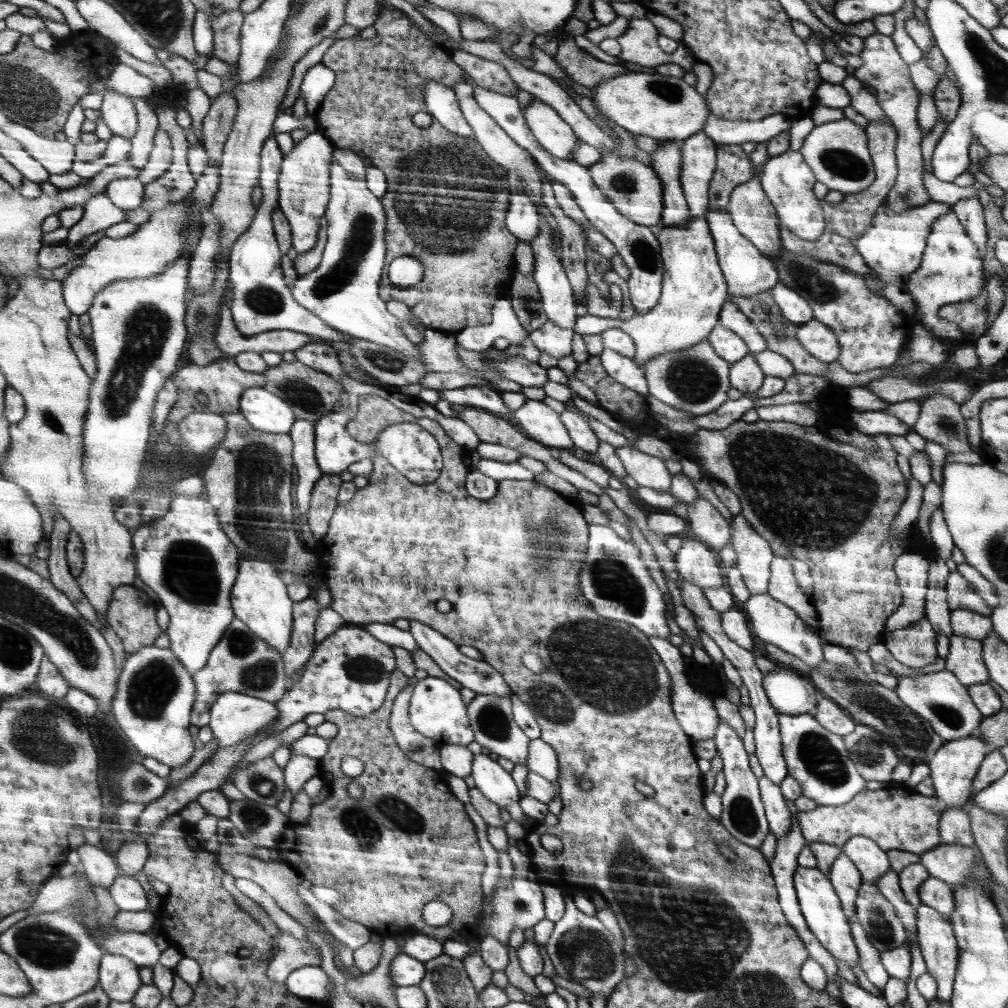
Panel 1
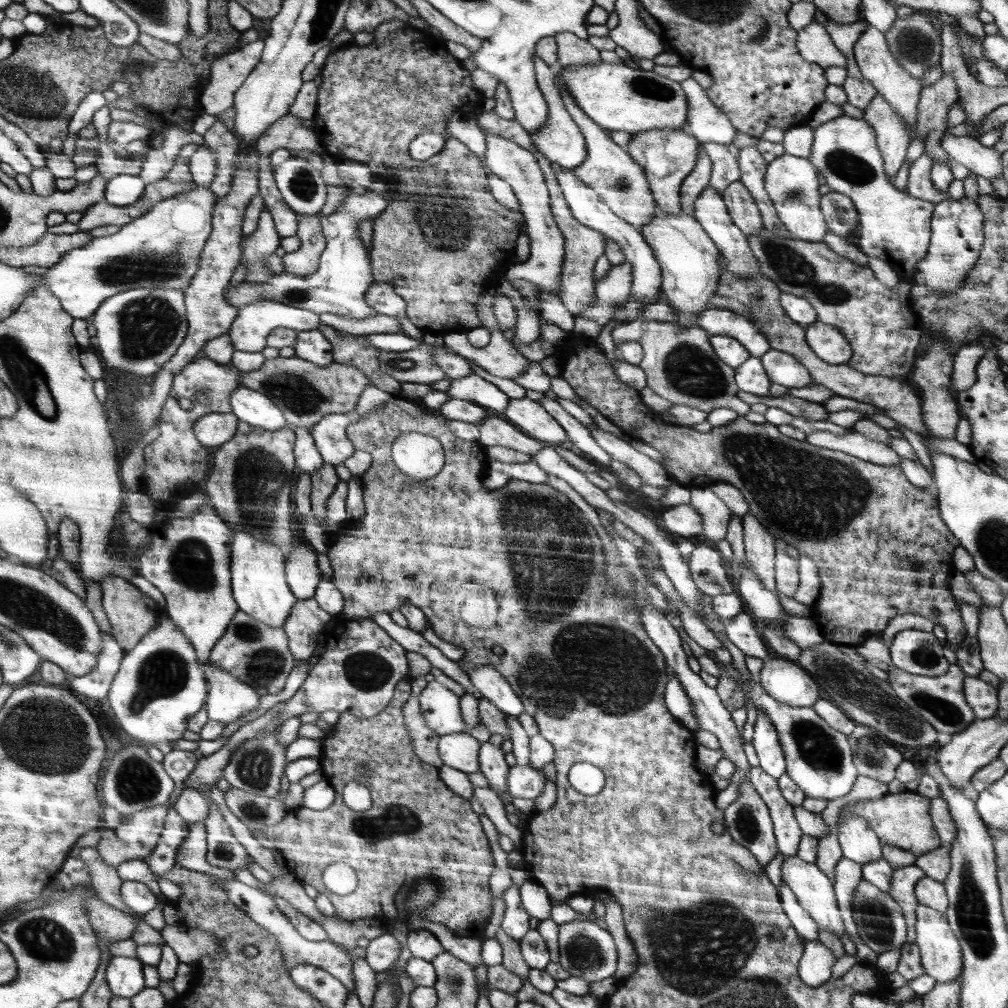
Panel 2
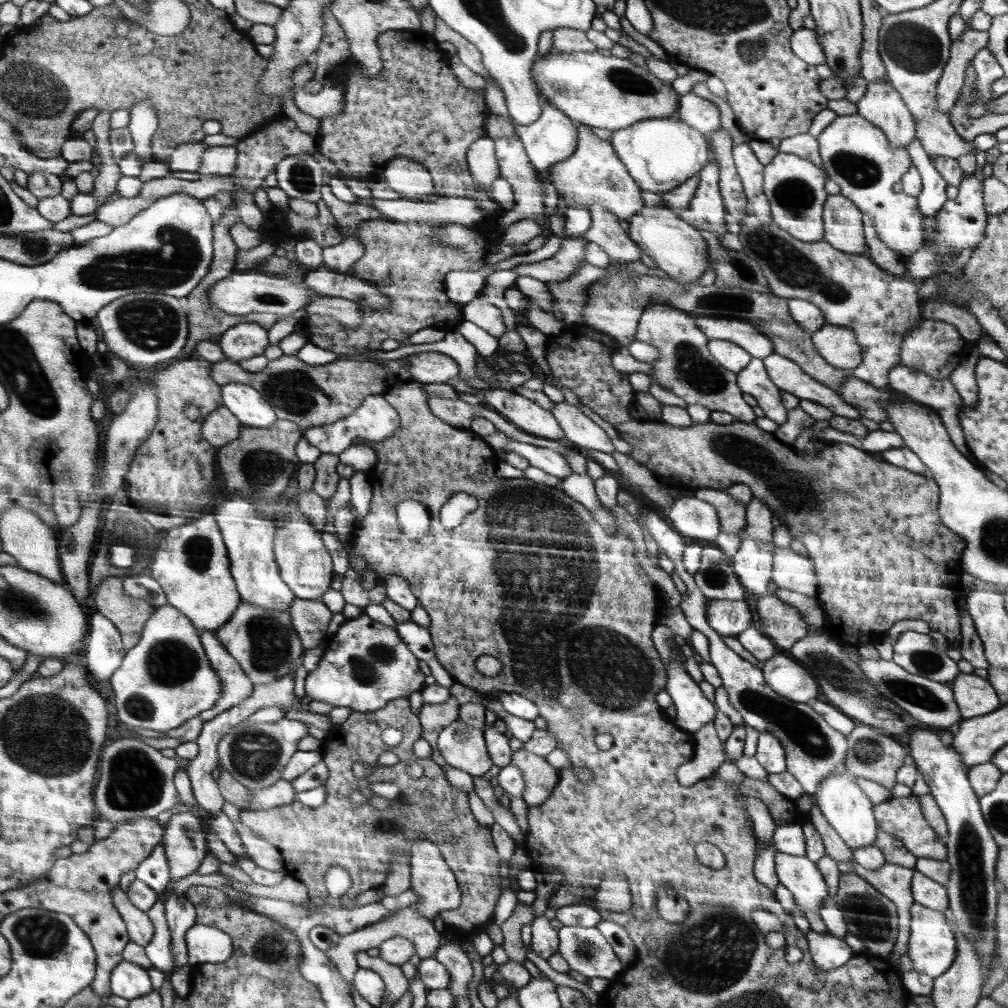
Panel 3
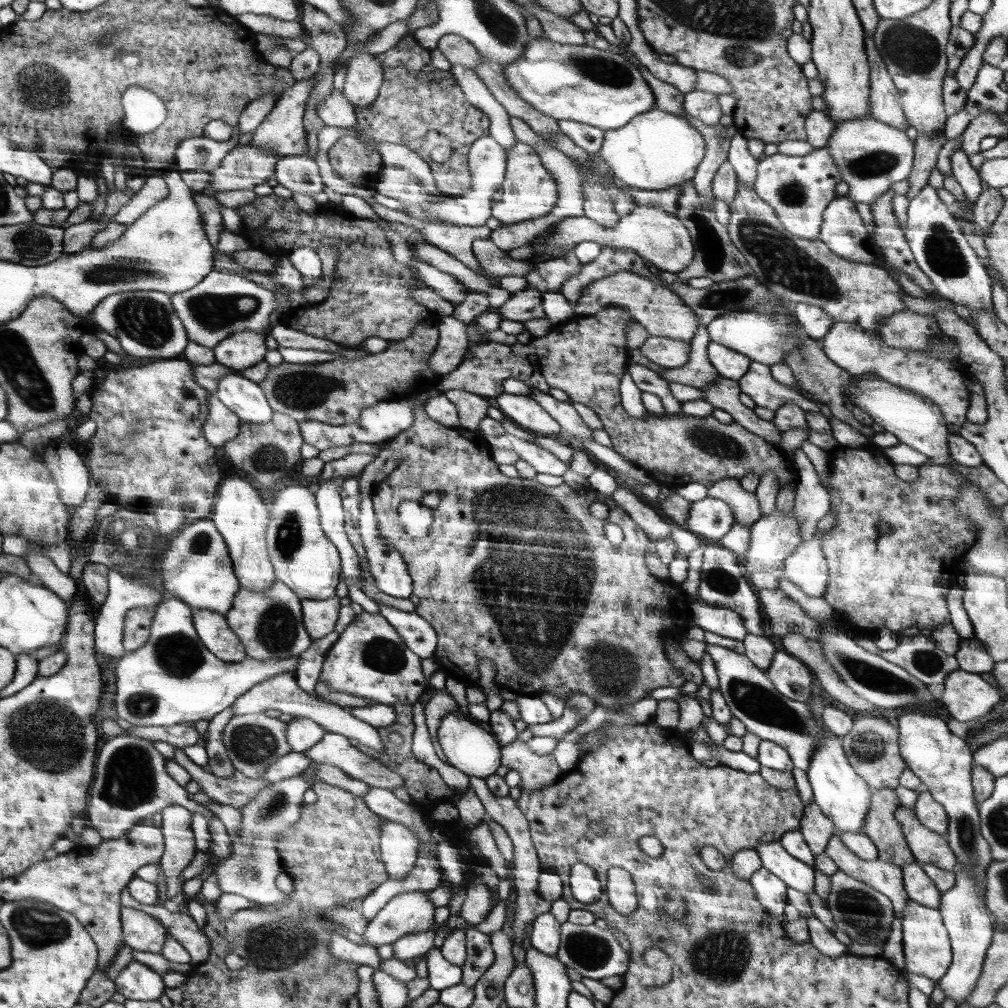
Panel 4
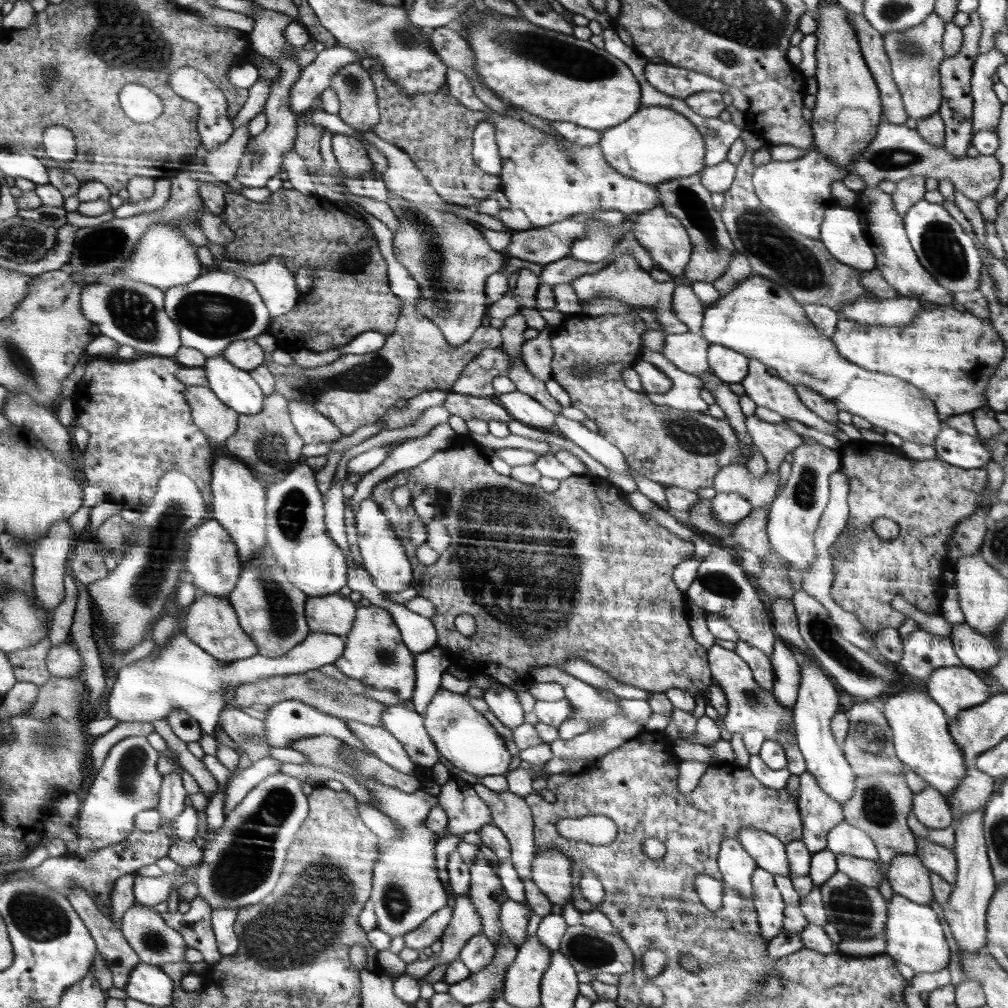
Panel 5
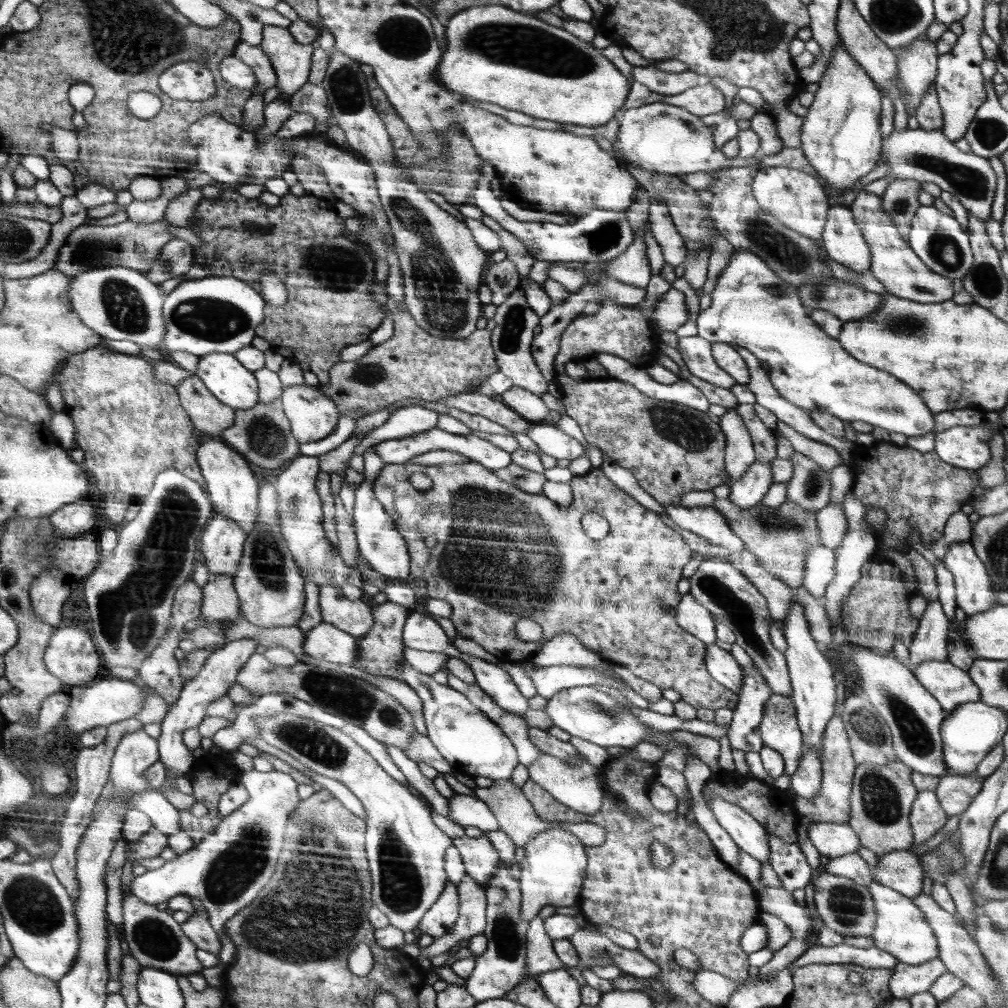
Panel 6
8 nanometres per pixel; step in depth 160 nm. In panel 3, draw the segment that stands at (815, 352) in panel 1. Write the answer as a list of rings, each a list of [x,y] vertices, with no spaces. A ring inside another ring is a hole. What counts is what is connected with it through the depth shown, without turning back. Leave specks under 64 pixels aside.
[[[827,323],[810,338],[819,356],[835,368],[853,370],[863,363],[862,347],[850,328]]]

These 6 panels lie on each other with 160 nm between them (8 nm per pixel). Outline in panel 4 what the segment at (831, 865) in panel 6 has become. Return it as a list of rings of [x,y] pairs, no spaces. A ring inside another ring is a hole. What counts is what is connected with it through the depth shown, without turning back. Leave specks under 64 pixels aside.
[[[834,832],[834,835],[830,837],[824,853],[837,864],[842,872],[856,877],[856,880],[864,881],[864,884],[872,885],[872,888],[890,898],[895,916],[901,921],[907,904],[911,900],[906,891],[901,865],[880,859],[864,860],[863,857],[856,856],[840,841],[838,832]]]

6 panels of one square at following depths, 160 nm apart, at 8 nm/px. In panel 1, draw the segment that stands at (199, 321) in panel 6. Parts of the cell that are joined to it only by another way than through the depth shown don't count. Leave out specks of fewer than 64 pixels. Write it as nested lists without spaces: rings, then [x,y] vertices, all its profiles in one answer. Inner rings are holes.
[[[335,160],[329,166],[329,173],[329,203],[323,221],[327,230],[325,249],[318,268],[294,281],[294,284],[289,287],[291,293],[300,305],[310,310],[326,324],[331,325],[332,328],[380,346],[386,346],[406,358],[420,362],[420,366],[427,369],[428,372],[433,371],[428,367],[427,358],[424,358],[423,350],[420,350],[419,344],[412,343],[404,336],[402,322],[400,323],[390,314],[386,307],[387,301],[380,298],[379,287],[386,254],[384,235],[387,217],[383,201],[367,187],[364,178],[352,176]]]

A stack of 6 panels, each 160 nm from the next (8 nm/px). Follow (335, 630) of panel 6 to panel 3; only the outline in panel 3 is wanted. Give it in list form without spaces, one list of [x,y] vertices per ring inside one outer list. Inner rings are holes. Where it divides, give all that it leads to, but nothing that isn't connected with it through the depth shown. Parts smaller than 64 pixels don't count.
[[[170,604],[158,608],[143,639],[128,651],[110,684],[116,690],[120,718],[127,727],[168,732],[210,710],[223,694],[223,682],[212,668],[202,635],[193,622]]]

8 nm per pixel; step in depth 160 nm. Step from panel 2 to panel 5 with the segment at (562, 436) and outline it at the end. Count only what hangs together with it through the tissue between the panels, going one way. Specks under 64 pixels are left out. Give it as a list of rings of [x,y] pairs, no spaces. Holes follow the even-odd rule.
[[[518,390],[499,395],[500,404],[514,420],[530,427],[549,430],[558,418],[540,401]]]

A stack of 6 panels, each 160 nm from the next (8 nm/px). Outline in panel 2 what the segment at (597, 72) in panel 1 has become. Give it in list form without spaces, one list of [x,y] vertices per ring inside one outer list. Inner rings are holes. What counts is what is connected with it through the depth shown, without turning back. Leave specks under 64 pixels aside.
[[[562,32],[553,37],[557,42],[557,66],[559,68],[584,66],[602,61],[597,48],[571,32]]]

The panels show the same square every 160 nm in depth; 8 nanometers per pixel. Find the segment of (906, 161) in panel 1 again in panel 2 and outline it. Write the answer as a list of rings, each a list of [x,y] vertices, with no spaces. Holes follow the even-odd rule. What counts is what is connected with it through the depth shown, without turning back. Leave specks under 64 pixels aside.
[[[867,25],[866,30],[853,46],[855,59],[864,79],[868,80],[877,93],[884,97],[884,100],[891,104],[897,113],[903,117],[904,122],[911,129],[911,138],[915,138],[915,128],[918,120],[919,96],[922,94],[923,86],[919,80],[912,79],[901,66],[895,56],[889,51],[887,37],[884,33],[873,26]]]

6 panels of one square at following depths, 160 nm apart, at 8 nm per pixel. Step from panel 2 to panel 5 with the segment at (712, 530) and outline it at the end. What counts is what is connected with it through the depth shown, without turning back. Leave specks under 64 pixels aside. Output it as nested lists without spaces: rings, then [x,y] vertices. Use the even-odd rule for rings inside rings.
[[[747,462],[729,464],[715,476],[711,486],[716,492],[735,492],[750,501],[753,509],[770,505],[777,497],[776,490],[780,484],[779,470],[767,472],[764,476],[755,477],[747,467]]]

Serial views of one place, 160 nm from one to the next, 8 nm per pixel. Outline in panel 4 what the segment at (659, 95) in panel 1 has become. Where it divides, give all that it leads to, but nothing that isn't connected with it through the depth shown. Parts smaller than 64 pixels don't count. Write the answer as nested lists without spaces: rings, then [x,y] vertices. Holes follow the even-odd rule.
[[[546,36],[531,38],[518,58],[510,61],[503,70],[498,69],[516,94],[532,104],[536,110],[556,120],[575,120],[605,131],[622,128],[636,115],[652,110],[655,104],[654,93],[636,65],[620,54],[588,45],[562,44]]]

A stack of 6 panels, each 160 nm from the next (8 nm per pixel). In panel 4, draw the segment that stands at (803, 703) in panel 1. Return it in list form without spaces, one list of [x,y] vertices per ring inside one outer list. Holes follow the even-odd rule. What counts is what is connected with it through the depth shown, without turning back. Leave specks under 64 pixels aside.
[[[777,651],[766,673],[784,696],[800,702],[806,703],[816,689],[811,670],[787,651]]]

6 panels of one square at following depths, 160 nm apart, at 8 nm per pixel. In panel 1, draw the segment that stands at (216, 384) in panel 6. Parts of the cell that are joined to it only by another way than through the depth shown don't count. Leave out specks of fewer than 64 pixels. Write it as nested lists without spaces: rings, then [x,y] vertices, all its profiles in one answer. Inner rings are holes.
[[[263,386],[247,388],[243,392],[239,412],[255,430],[273,434],[289,434],[298,419],[286,400]]]

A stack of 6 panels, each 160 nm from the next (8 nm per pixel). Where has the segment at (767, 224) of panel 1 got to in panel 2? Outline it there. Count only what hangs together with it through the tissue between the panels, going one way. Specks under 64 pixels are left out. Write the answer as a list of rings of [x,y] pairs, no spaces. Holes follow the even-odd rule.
[[[735,180],[721,195],[732,222],[746,236],[758,234],[760,229],[764,229],[758,205],[742,182]]]

